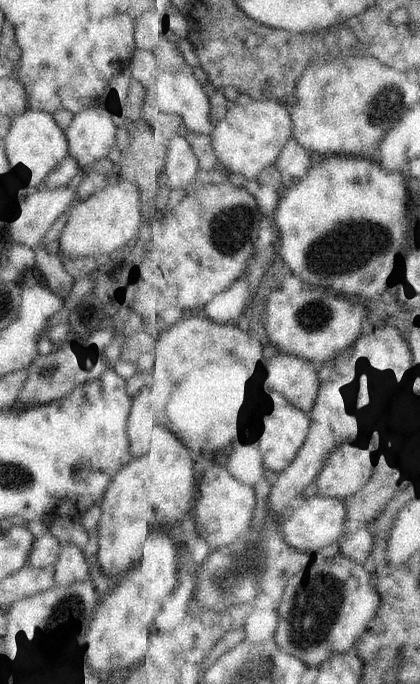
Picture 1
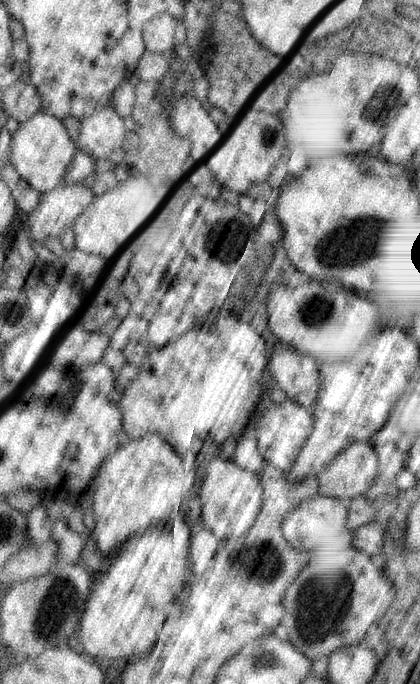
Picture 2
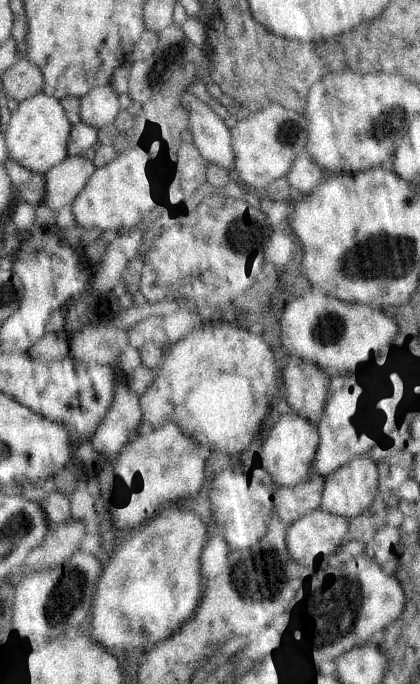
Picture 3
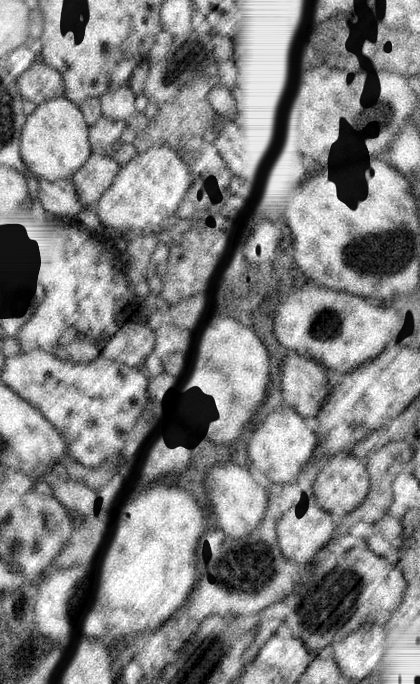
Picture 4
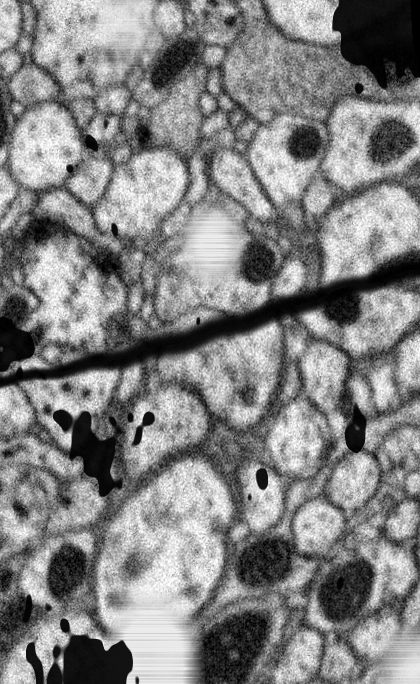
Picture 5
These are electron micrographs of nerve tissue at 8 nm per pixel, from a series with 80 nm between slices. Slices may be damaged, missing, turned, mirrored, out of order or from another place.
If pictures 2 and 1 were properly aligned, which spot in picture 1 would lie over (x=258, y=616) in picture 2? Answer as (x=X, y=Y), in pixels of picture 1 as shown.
(x=259, y=616)

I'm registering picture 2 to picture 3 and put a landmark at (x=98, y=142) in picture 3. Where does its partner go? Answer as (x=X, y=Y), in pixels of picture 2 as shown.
(x=105, y=160)

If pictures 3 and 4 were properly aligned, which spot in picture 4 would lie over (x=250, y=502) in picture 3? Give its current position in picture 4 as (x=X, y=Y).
(x=235, y=496)

